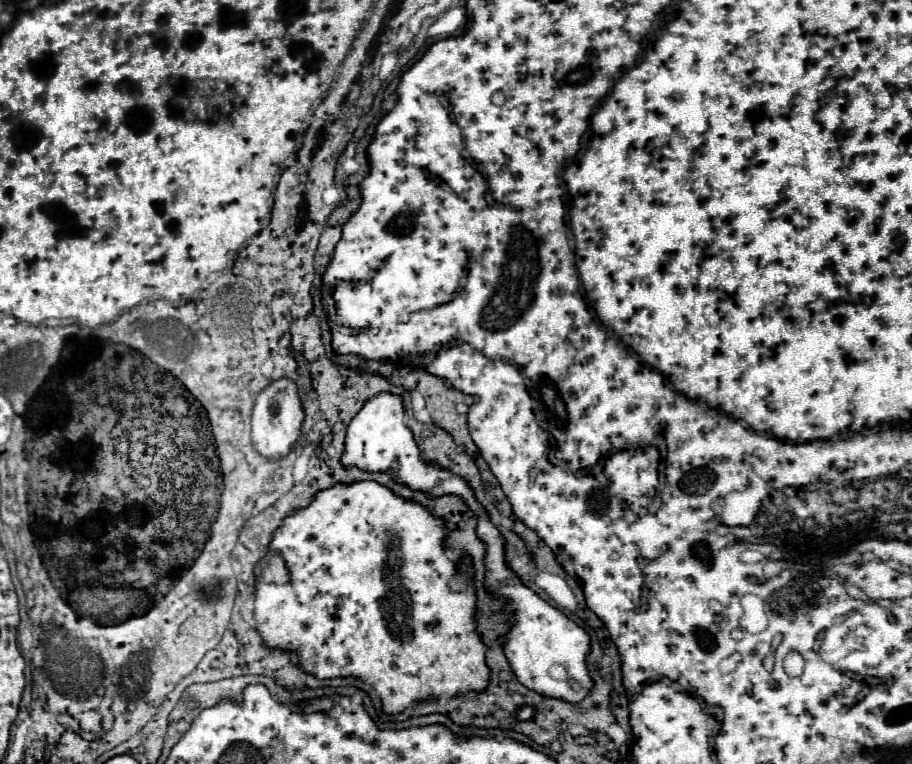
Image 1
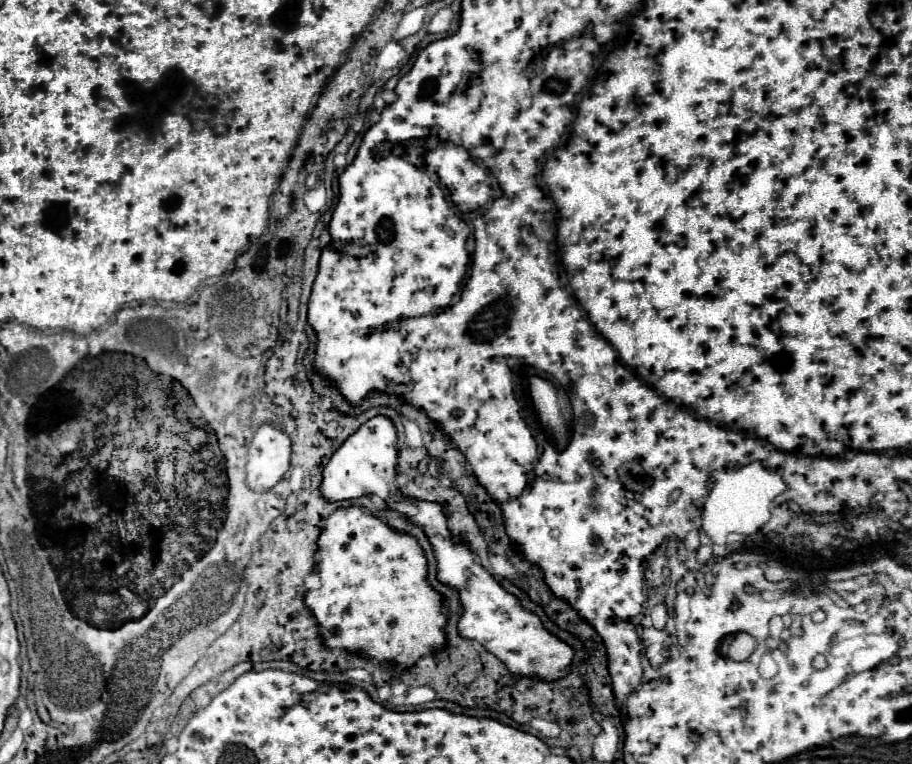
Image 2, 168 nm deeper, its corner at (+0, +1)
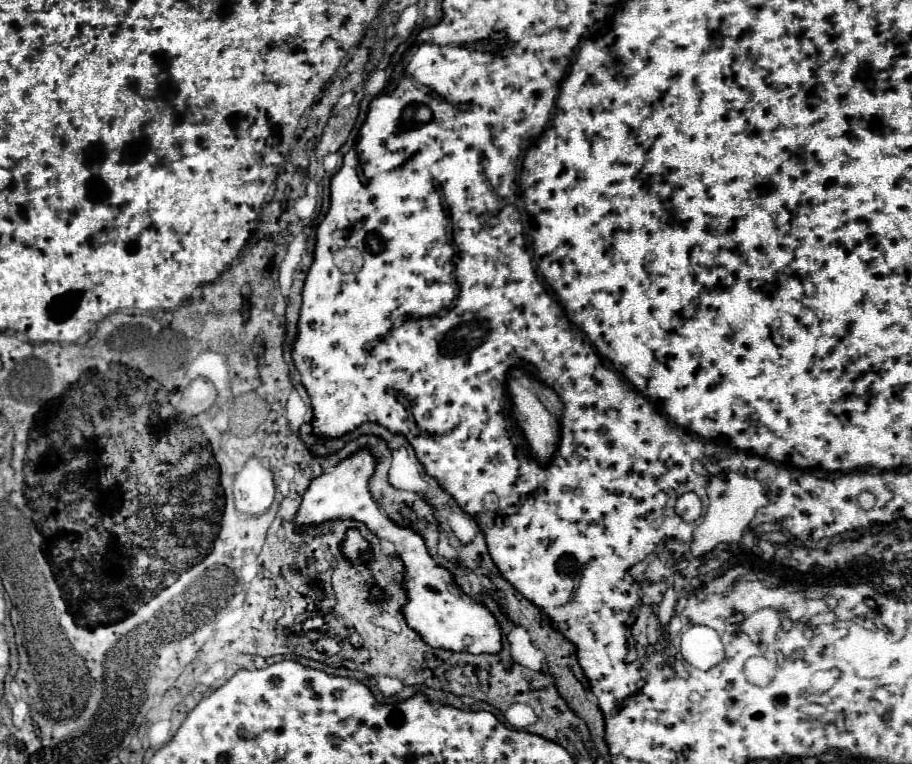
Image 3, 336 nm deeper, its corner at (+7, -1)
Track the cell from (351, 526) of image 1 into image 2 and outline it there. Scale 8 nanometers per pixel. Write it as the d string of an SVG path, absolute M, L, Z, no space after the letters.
M361 505L339 507L333 511L317 537L317 563L313 573L319 575L321 587L307 589L303 603L317 621L317 633L327 649L349 651L361 659L389 663L393 671L411 669L421 657L447 647L447 615L443 595L427 581L427 557L419 541L391 529L383 519L367 513Z

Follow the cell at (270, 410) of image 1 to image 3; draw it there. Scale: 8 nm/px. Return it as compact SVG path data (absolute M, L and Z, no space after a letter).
M250 459L234 479L236 509L244 515L258 517L268 511L274 501L272 471L260 459Z

